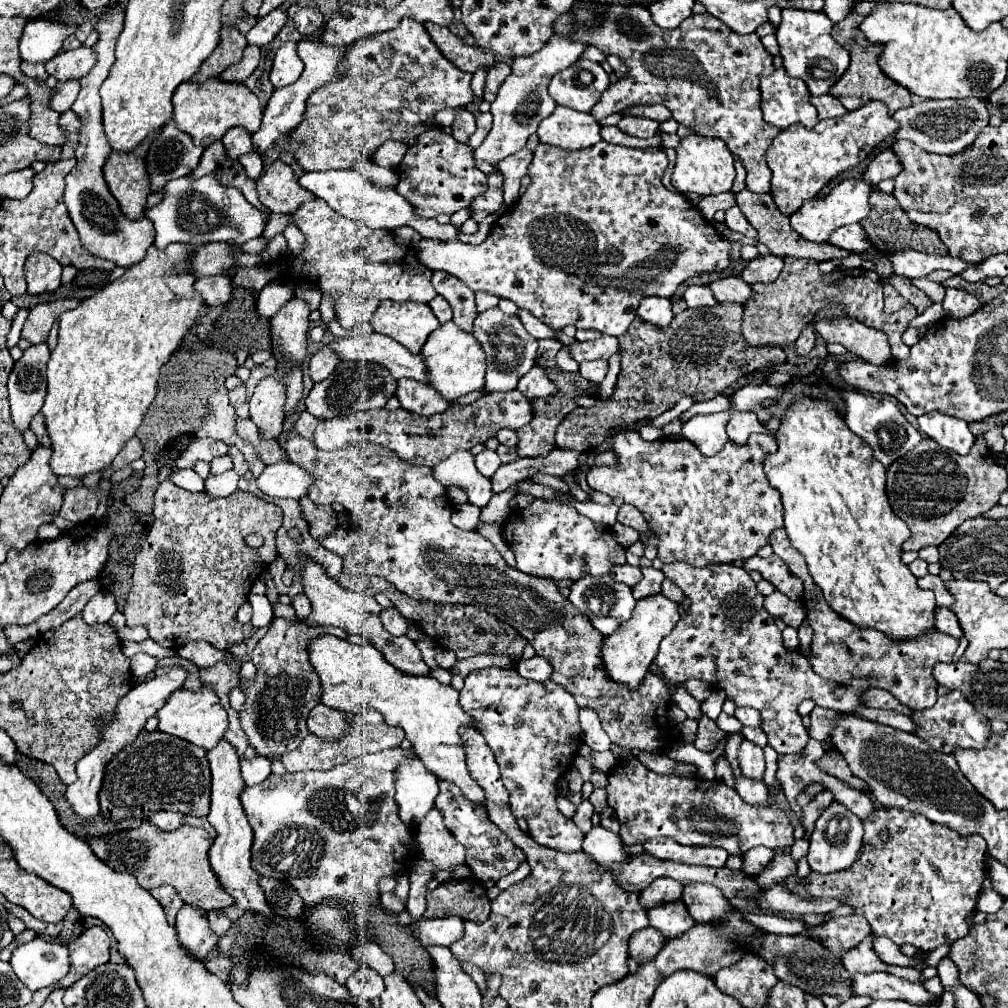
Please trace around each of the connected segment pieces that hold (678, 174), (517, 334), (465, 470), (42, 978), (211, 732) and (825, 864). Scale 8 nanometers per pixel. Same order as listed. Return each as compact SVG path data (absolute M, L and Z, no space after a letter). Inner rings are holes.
M688 135L676 147L676 163L672 173L672 185L676 191L698 193L698 195L718 195L718 193L730 191L734 179L736 179L734 157L722 139Z
M498 307L478 313L474 321L474 337L482 343L488 367L486 367L486 391L512 391L518 379L524 377L536 363L538 341L524 329L518 317L504 315Z
M458 451L434 467L434 475L446 487L458 485L466 491L468 503L484 507L492 499L490 479L476 471L474 455L470 451Z
M36 937L34 941L14 949L10 965L16 977L30 991L38 991L68 973L68 947Z
M202 685L198 691L190 691L190 689L184 689L184 691L178 691L174 693L168 703L156 713L158 717L158 729L168 733L168 735L174 735L174 737L180 737L184 741L190 741L198 747L204 747L206 751L216 747L218 741L224 737L224 731L228 729L228 717L226 717L226 709L222 707L218 695L214 693L214 689L210 685Z
M832 801L828 807L824 807L820 811L820 817L816 821L816 829L810 837L810 849L808 849L810 869L818 871L818 873L834 873L834 871L842 871L842 869L850 867L856 861L858 851L862 847L862 835L864 835L862 819L858 815L854 815L840 801ZM840 819L846 819L850 823L848 831L840 831L840 827L836 827L836 821L840 821Z

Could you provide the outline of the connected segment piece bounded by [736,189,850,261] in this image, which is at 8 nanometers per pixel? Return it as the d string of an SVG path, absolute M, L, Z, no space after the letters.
M742 189L738 195L736 195L736 203L738 207L742 209L742 213L746 215L746 219L750 221L750 225L758 231L758 241L764 243L772 255L778 255L778 257L800 257L800 259L814 259L814 261L832 261L832 259L842 259L842 257L848 257L850 253L840 249L840 247L832 247L832 243L812 243L812 241L806 241L802 239L792 227L790 227L790 221L786 215L780 213L780 209L774 205L772 197L768 193L760 195L760 193L752 193L748 189Z

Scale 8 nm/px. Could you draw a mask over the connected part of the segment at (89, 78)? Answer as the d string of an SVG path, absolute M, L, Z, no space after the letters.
M114 5L110 9L110 13L96 23L96 31L100 33L100 39L94 45L94 49L98 53L98 61L92 67L92 71L80 79L82 89L80 89L76 103L72 105L72 111L76 111L84 119L84 127L80 129L80 143L78 143L78 149L76 149L76 161L78 163L66 175L64 203L68 207L70 219L72 219L76 231L80 235L80 243L84 245L84 249L88 249L88 253L92 253L96 257L110 259L118 267L128 269L130 265L138 263L144 257L146 249L154 243L154 227L152 227L152 221L144 215L136 221L128 219L122 213L118 201L114 199L114 195L110 193L110 189L108 189L108 185L102 177L102 165L108 157L110 145L108 145L108 139L104 135L102 105L100 105L98 89L104 83L104 79L108 77L110 67L114 65L114 45L116 45L116 39L122 33L122 27L124 27L124 13L116 7L118 5Z

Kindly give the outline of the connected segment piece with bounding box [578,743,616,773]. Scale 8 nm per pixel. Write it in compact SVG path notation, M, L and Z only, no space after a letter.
M582 743L582 745L578 747L578 753L580 753L582 757L590 759L594 771L604 771L604 773L608 773L608 771L616 765L616 757L614 757L612 751L602 751L602 753L600 753L600 751L590 749L586 743Z

